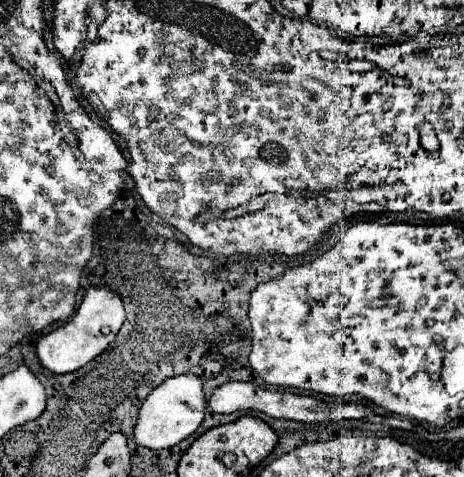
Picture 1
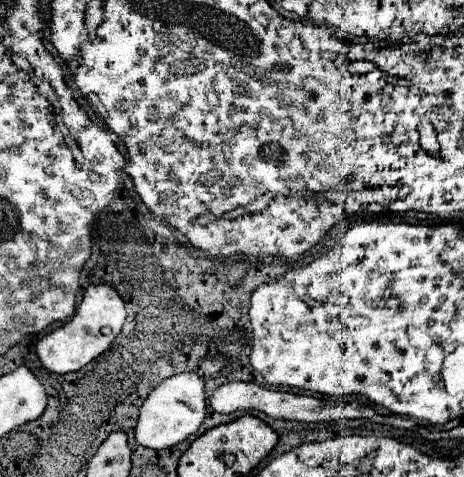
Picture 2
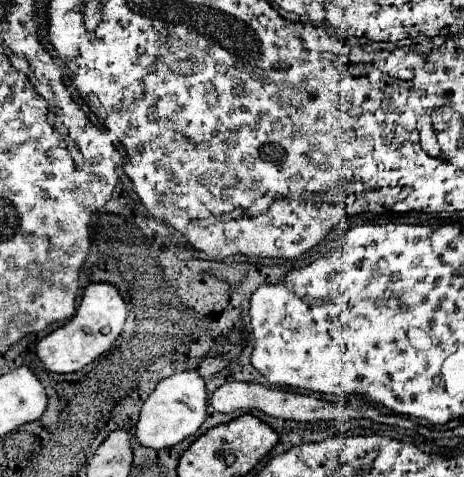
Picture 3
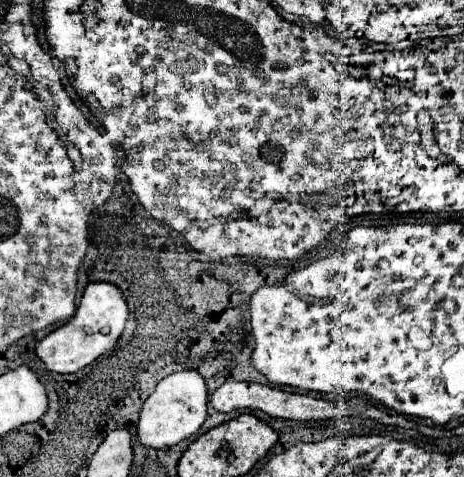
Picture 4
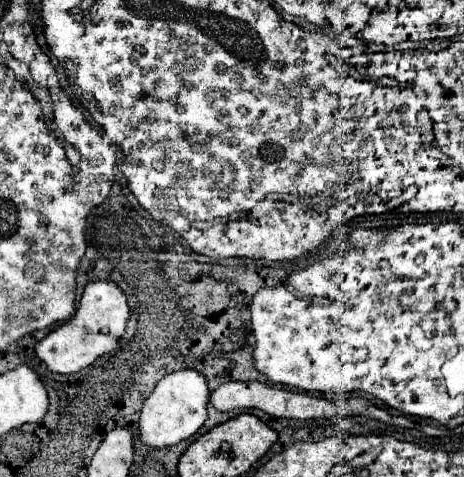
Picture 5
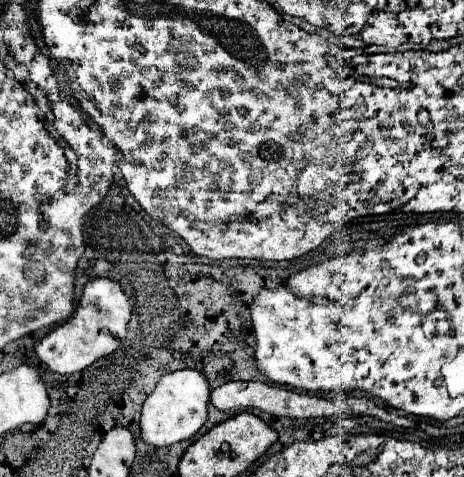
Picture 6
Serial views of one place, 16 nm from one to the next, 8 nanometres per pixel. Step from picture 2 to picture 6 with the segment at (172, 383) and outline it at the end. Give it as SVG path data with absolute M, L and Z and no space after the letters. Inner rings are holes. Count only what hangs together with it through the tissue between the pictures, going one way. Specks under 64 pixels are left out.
M196 370L166 372L142 406L140 418L142 440L150 446L160 448L172 446L176 442L194 436L208 420L208 404L210 404L210 384L202 372Z

